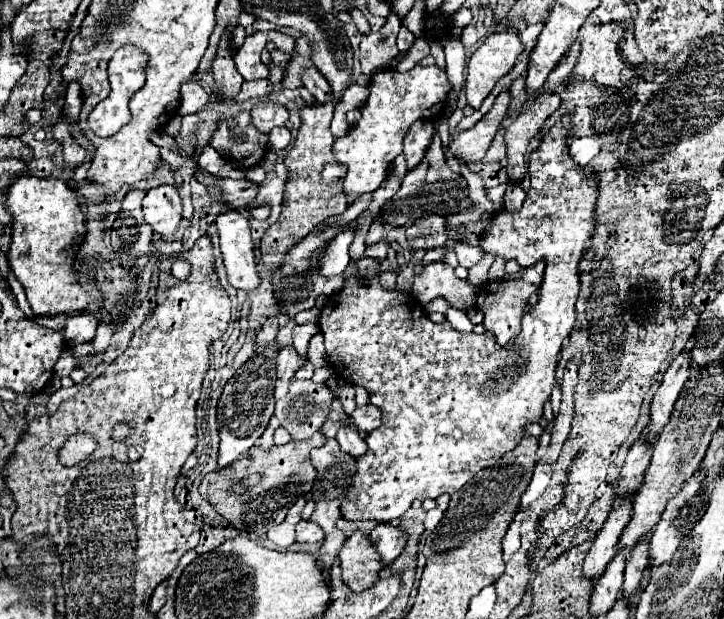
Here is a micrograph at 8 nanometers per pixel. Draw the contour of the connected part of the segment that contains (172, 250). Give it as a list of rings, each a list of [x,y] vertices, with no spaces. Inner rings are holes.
[[[160,236],[154,238],[154,246],[158,252],[162,252],[164,255],[176,255],[179,254],[183,249],[182,241],[164,241]]]

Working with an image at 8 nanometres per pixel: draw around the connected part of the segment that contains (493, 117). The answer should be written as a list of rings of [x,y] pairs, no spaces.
[[[502,90],[498,94],[492,110],[480,122],[476,122],[472,128],[468,128],[460,134],[454,134],[450,138],[448,158],[454,158],[464,164],[480,160],[486,154],[490,142],[494,140],[508,104],[510,104],[510,94],[508,94],[508,90]]]

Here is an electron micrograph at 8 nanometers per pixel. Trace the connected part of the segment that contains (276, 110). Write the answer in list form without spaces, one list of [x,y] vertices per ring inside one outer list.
[[[272,102],[256,104],[250,114],[252,114],[252,124],[264,134],[268,134],[276,126],[284,126],[288,120],[288,110],[280,104],[272,104]]]

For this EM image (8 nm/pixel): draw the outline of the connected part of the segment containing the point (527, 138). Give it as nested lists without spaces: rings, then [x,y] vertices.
[[[542,94],[536,104],[532,104],[526,112],[520,112],[518,118],[506,128],[506,154],[508,154],[508,184],[520,184],[526,174],[524,154],[528,152],[528,144],[540,134],[546,118],[560,106],[560,98],[556,94]]]

